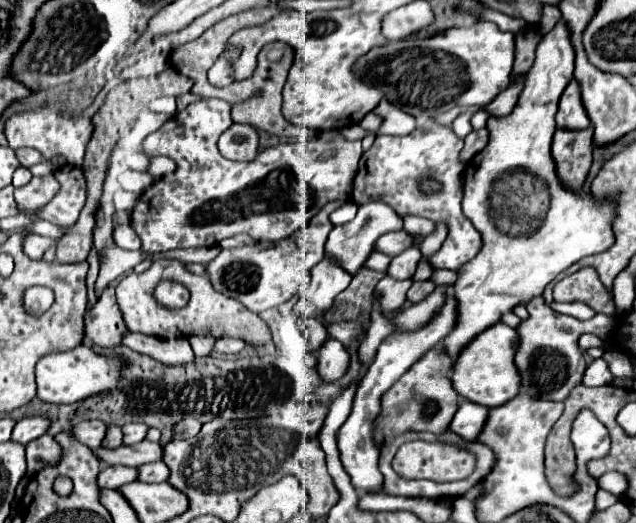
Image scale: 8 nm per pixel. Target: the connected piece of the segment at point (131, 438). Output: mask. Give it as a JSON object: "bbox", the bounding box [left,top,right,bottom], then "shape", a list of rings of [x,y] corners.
{"bbox":[123,423,149,445],"shape":[[[129,423],[129,425],[123,425],[123,443],[125,445],[135,445],[139,441],[145,439],[149,431],[149,425],[145,423]]]}

